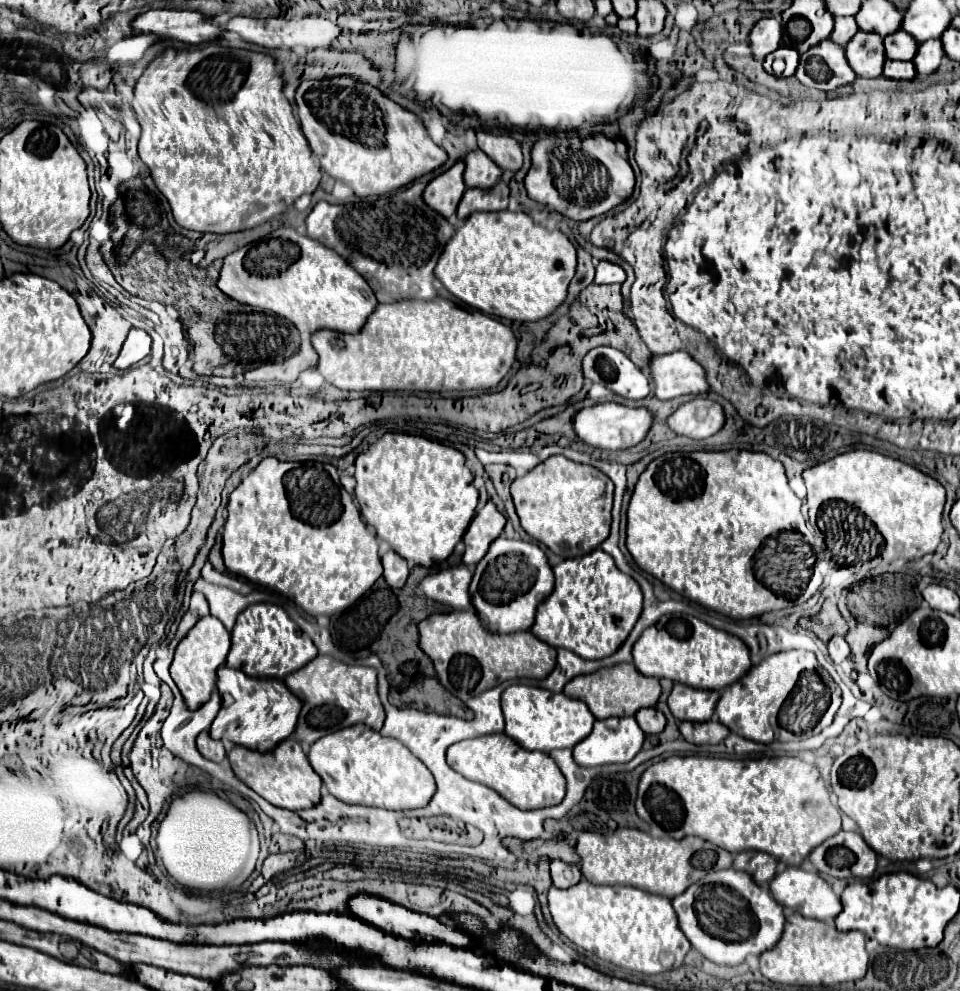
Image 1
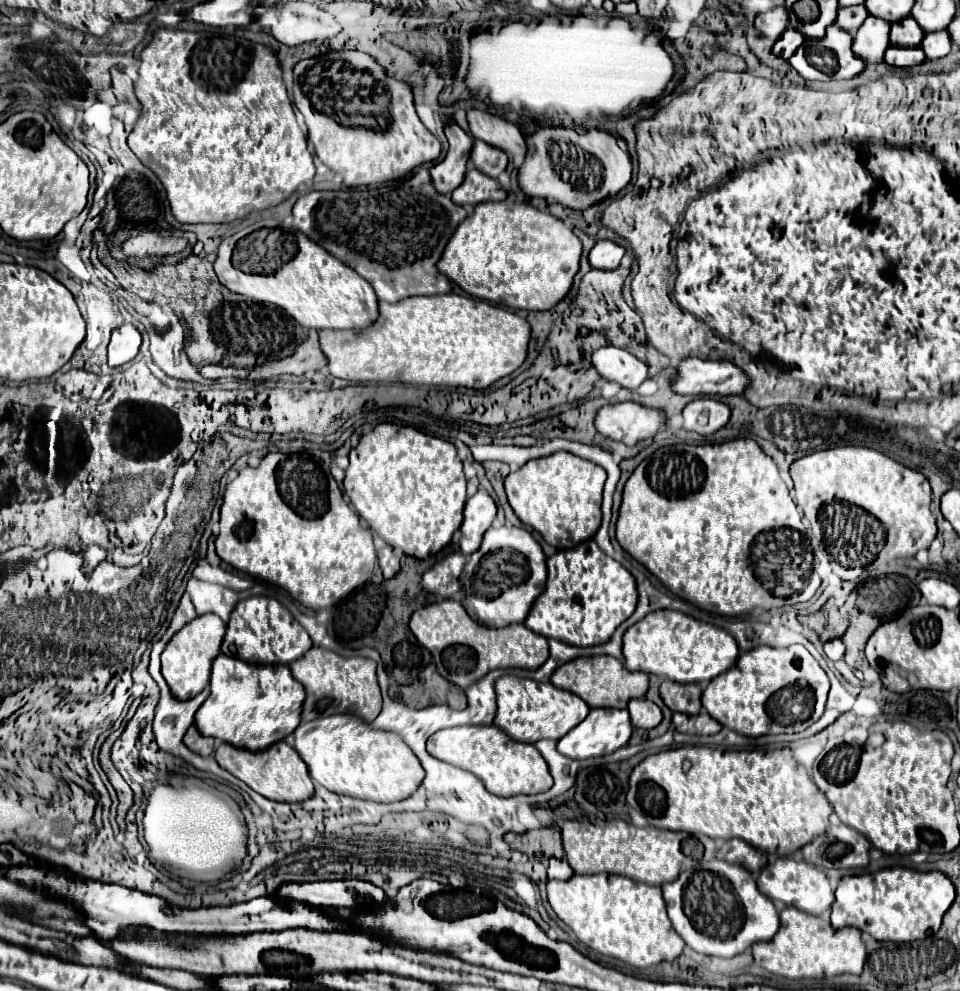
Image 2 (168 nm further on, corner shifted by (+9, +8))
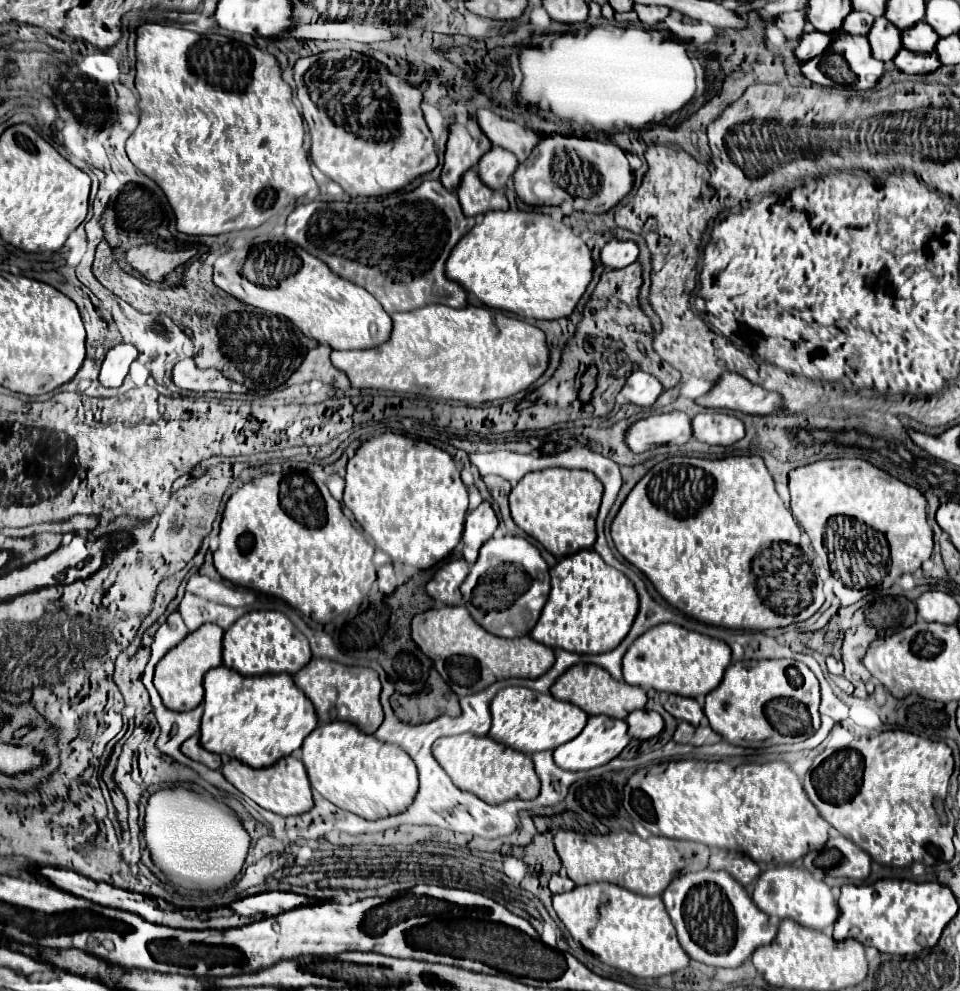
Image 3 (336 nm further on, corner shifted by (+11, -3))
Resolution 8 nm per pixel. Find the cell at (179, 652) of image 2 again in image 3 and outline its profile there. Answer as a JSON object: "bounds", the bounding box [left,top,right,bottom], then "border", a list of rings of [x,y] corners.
{"bounds":[155,624,223,710],"border":[[[203,624],[171,648],[155,668],[155,688],[169,710],[191,710],[203,700],[203,676],[221,664],[223,630],[217,624]]]}

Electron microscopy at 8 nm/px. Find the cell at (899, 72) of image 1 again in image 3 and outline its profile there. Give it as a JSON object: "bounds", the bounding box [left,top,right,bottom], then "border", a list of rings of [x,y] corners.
{"bounds":[895,50,941,74],"border":[[[899,50],[895,56],[895,66],[903,74],[927,74],[937,70],[941,64],[937,62],[937,54],[913,54],[909,50]]]}

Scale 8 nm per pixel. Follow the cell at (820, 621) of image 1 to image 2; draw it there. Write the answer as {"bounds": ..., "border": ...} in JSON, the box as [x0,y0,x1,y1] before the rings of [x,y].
{"bounds":[817,599,849,643],"border":[[[829,599],[821,611],[827,619],[825,619],[825,631],[817,631],[819,633],[819,639],[825,643],[829,639],[837,639],[837,637],[843,637],[843,633],[847,631],[849,627],[849,621],[839,613],[839,609],[835,607],[833,599]]]}

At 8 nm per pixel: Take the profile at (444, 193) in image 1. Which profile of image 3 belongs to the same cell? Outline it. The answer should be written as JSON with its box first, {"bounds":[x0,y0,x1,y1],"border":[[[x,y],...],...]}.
{"bounds":[441,118,489,190],"border":[[[473,118],[467,124],[451,124],[445,164],[441,170],[441,184],[447,190],[457,188],[463,174],[471,170],[489,150],[489,140],[481,134],[481,130],[477,130],[477,122],[473,122]]]}

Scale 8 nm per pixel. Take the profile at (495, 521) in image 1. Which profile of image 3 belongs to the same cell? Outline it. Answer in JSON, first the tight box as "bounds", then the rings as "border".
{"bounds":[463,502,497,564],"border":[[[481,502],[475,510],[471,510],[465,518],[465,530],[463,530],[463,558],[473,564],[477,560],[479,548],[493,536],[497,528],[497,516],[489,502]]]}

